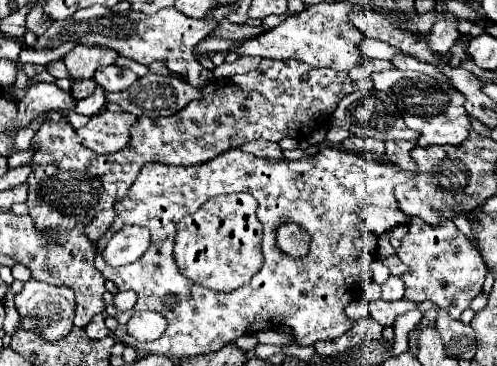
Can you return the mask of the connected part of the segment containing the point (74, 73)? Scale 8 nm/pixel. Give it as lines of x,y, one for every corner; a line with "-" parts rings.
76,45
68,55
64,55
62,63
66,65
70,79
92,79
96,67
102,65
112,65
116,61
118,53
112,49
102,49
102,47
84,47

